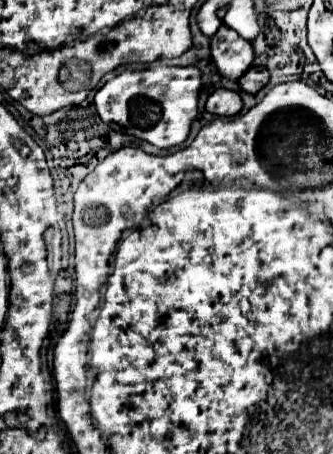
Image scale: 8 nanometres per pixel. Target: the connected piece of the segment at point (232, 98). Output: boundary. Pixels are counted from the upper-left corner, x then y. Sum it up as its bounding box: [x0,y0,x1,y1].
[205,89,243,117]

